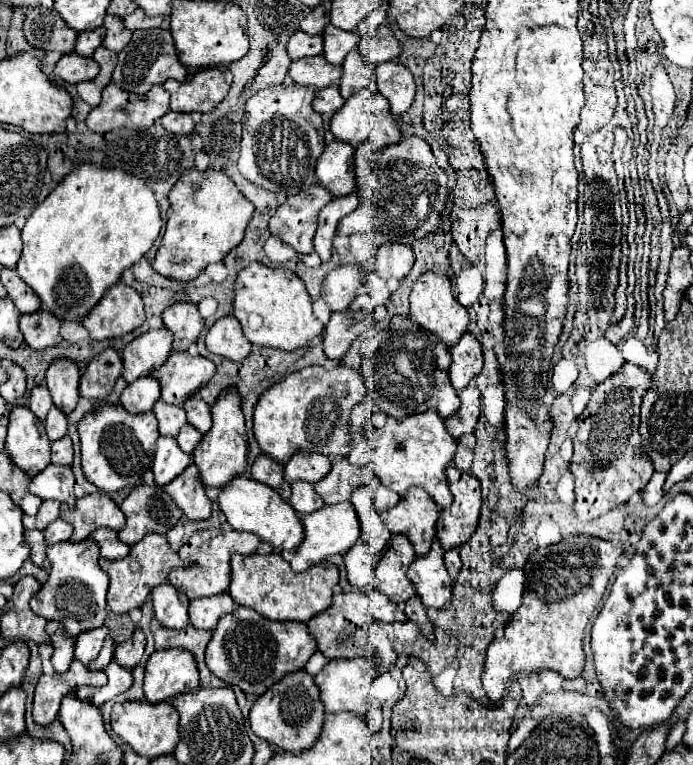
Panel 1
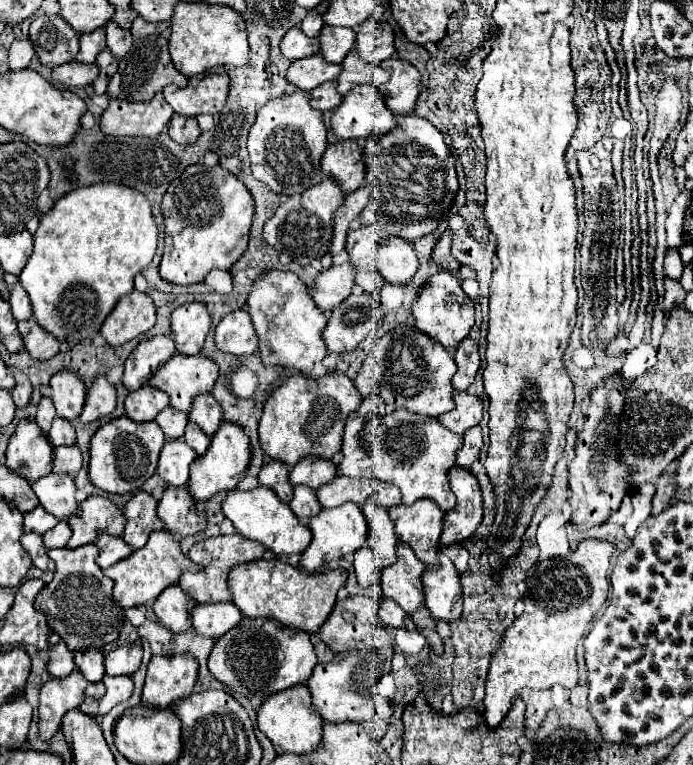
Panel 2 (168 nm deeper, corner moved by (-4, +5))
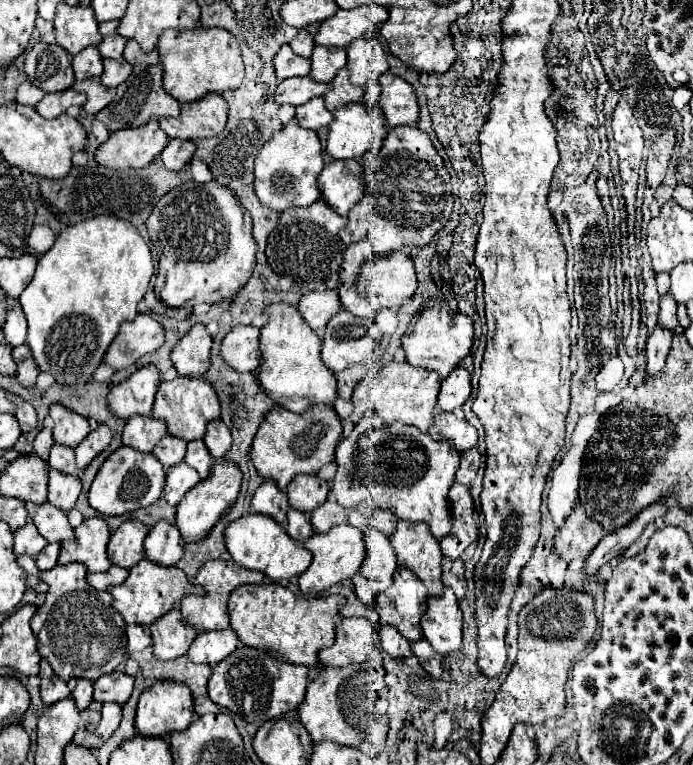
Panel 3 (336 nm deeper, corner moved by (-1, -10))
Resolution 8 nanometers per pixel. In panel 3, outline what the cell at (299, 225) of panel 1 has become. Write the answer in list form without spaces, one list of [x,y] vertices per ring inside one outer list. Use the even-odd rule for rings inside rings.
[[[322,198],[306,208],[284,210],[278,218],[274,232],[268,236],[266,258],[270,268],[278,276],[292,276],[294,284],[300,288],[314,288],[326,282],[342,264],[344,244],[340,240],[340,230],[348,224],[348,218],[338,216]]]

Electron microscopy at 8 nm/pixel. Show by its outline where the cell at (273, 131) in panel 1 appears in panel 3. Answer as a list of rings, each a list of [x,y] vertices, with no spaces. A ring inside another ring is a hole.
[[[292,120],[280,132],[274,134],[270,142],[264,144],[256,156],[256,178],[254,190],[260,202],[276,212],[284,212],[294,206],[310,206],[320,198],[316,184],[318,174],[322,172],[322,154],[320,140],[314,130],[304,130],[298,126],[298,120]]]

